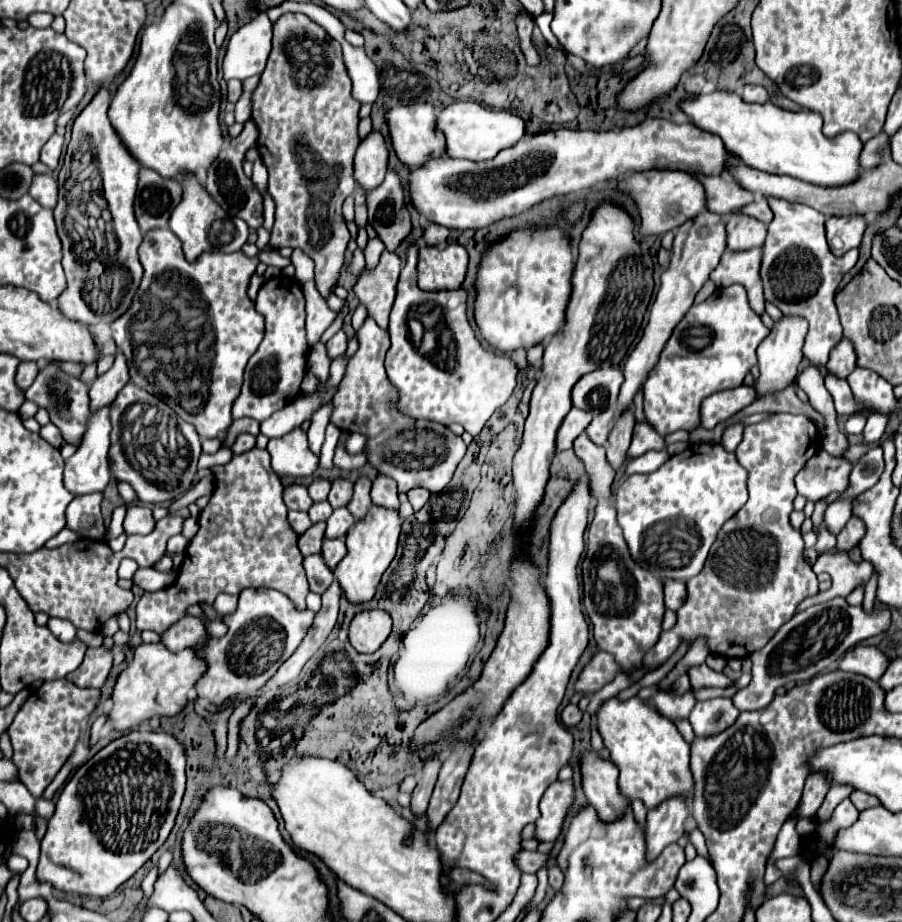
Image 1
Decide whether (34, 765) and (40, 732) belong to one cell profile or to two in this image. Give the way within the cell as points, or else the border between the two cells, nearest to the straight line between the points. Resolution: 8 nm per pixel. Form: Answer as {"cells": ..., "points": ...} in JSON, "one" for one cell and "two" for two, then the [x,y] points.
{"cells":"one","points":[[40,763]]}

